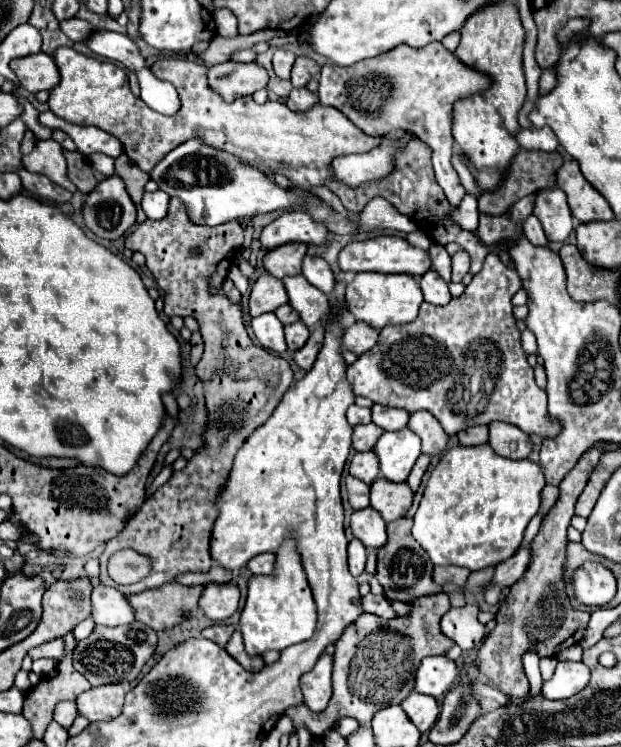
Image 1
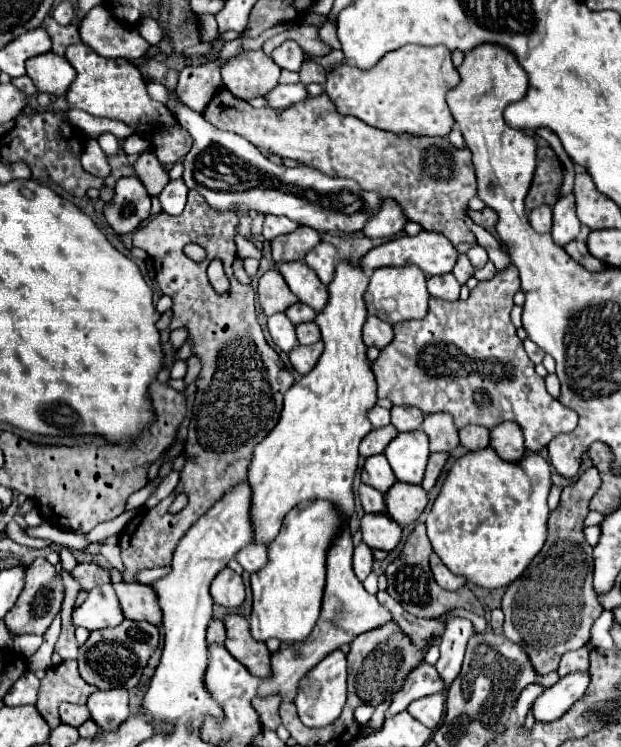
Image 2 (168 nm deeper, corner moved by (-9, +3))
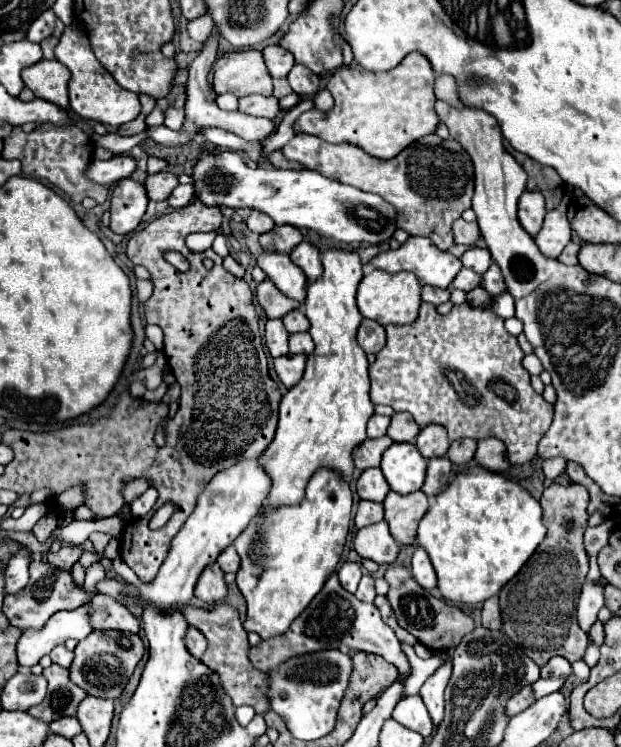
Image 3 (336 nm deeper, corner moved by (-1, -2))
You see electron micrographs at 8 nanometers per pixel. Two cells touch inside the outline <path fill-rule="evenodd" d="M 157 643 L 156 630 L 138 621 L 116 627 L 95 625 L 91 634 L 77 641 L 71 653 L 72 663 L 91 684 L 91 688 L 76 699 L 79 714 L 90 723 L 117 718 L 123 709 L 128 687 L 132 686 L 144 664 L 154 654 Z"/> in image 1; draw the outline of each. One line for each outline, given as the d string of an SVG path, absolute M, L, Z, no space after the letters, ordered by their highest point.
M133 621L122 626L107 627L95 625L86 638L77 641L72 651L72 663L91 687L105 684L124 684L131 687L144 664L154 654L158 637L156 630L145 626L142 622Z
M124 684L91 687L77 697L78 712L90 723L113 720L121 714L127 690Z

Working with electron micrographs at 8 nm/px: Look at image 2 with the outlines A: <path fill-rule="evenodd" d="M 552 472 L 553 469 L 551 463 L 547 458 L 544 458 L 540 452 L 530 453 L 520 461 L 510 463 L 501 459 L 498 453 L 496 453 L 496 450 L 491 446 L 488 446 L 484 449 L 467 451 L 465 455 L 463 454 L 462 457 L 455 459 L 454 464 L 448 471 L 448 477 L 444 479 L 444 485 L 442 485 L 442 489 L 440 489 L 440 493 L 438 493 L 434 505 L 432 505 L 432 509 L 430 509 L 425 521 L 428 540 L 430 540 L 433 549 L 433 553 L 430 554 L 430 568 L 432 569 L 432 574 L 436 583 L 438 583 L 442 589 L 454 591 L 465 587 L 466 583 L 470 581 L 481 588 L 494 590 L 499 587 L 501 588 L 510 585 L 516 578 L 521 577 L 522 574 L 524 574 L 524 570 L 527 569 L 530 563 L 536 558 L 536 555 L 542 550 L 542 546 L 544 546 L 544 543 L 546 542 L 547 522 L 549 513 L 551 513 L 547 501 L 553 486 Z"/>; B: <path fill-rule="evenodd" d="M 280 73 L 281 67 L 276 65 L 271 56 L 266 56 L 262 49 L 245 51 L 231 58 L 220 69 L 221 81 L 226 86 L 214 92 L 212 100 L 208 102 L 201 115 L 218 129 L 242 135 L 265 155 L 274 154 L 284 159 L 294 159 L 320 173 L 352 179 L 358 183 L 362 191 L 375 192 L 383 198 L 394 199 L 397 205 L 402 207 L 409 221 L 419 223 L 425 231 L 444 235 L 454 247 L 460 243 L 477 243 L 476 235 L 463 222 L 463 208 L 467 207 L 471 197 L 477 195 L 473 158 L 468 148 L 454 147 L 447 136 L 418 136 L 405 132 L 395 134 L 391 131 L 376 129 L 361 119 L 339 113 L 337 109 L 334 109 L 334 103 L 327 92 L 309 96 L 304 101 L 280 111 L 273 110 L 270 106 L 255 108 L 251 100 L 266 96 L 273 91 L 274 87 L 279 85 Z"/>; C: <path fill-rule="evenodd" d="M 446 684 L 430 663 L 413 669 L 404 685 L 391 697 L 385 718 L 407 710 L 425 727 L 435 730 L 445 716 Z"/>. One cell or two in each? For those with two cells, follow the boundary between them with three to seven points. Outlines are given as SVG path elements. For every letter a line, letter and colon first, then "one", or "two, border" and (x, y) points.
A: two, border (433, 553), (453, 572), (461, 574), (468, 581)
B: two, border (226, 86), (236, 96), (250, 102)
C: two, border (444, 692), (434, 692), (421, 696), (410, 702), (406, 707), (407, 709)

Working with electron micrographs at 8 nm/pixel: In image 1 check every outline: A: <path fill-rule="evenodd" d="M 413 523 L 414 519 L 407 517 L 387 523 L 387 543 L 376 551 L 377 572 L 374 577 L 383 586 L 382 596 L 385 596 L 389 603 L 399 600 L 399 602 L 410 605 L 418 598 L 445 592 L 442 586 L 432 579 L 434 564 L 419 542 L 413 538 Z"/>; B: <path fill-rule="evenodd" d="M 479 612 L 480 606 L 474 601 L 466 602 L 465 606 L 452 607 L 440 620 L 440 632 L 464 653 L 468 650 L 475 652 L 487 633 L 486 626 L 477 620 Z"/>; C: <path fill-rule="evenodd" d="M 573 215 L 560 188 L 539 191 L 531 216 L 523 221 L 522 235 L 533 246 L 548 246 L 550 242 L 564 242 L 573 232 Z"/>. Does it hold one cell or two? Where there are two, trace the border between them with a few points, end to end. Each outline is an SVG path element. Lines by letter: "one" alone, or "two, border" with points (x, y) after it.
A: one
B: one
C: two, border (532, 212), (541, 224), (548, 242)

